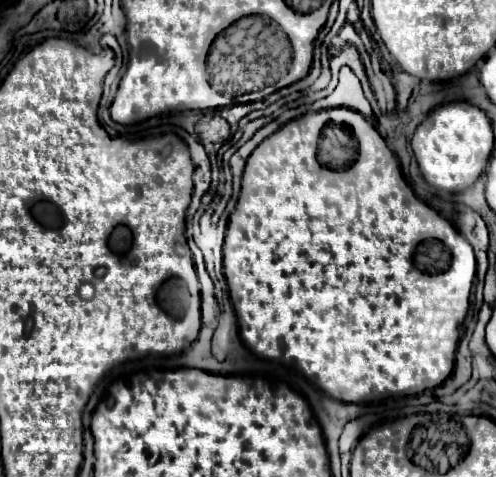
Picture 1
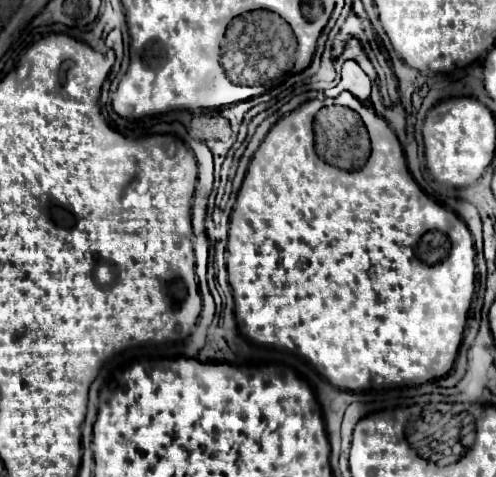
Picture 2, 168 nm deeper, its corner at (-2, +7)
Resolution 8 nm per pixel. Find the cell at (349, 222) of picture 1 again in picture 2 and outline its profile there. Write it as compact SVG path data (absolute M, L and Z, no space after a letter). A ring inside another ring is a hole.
M343 91L343 93L341 93L339 97L335 97L333 101L335 101L335 103L343 103L343 105L347 105L347 107L351 107L351 109L355 109L355 111L363 117L363 121L361 121L361 117L359 117L355 111L351 111L351 109L347 109L347 107L341 107L341 105L335 105L335 107L323 109L323 123L315 123L315 147L313 147L313 133L311 133L313 117L315 117L315 113L317 113L323 105L327 105L327 103L325 103L325 101L319 101L319 99L307 101L307 103L303 103L301 107L297 107L295 111L291 111L289 115L281 117L281 119L271 127L271 131L267 133L267 137L263 139L263 143L259 145L259 149L255 151L255 155L253 155L253 159L251 159L251 163L249 163L247 175L245 175L243 185L241 185L241 189L239 189L239 195L237 195L237 203L235 203L235 207L233 207L233 211L231 211L231 217L229 217L229 243L227 243L227 277L229 277L229 285L231 285L231 289L233 289L237 327L239 327L239 331L241 331L243 337L253 339L253 341L257 341L257 343L263 343L263 345L275 345L275 347L285 347L285 349L295 349L297 353L301 353L303 357L307 357L307 359L309 359L309 361L319 369L319 373L321 373L321 375L323 375L331 385L335 385L335 387L339 387L339 389L345 389L345 391L359 391L359 389L367 389L369 385L373 387L373 385L383 385L383 383L403 383L403 381L415 381L417 385L421 385L421 383L427 383L427 381L431 381L431 379L439 379L439 377L447 375L447 373L451 371L451 367L453 367L455 355L457 355L459 345L461 345L463 339L463 332L467 321L467 311L470 309L473 299L473 291L475 291L475 249L473 249L473 237L471 237L467 225L465 225L465 223L463 223L463 221L461 221L453 211L435 201L432 197L426 194L417 183L415 183L415 179L411 177L411 173L409 173L409 169L407 169L407 161L405 161L405 155L403 155L403 149L401 149L401 143L399 143L397 135L393 133L393 129L389 127L389 123L387 123L381 115L377 115L371 107L367 107L365 103L361 103L357 97L353 97L353 95L347 93L347 91ZM423 235L425 235L425 239L423 239L423 243L421 243L419 249L417 249L419 257L423 257L427 263L435 263L435 261L439 261L439 259L445 257L445 251L449 251L449 254L445 259L443 259L443 261L439 261L439 263L435 263L435 265L427 265L427 263L423 263L423 261L419 261L419 259L415 257L415 245L419 243L419 239L421 239Z

